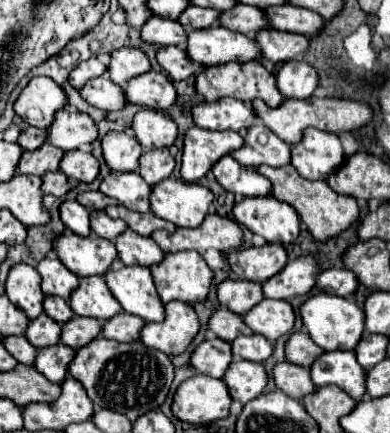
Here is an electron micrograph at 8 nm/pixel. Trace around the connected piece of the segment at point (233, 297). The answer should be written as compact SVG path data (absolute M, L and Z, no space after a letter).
M224 280L216 288L218 302L232 310L234 314L246 314L252 306L256 306L264 296L262 296L262 286L258 282L248 282L248 280Z

